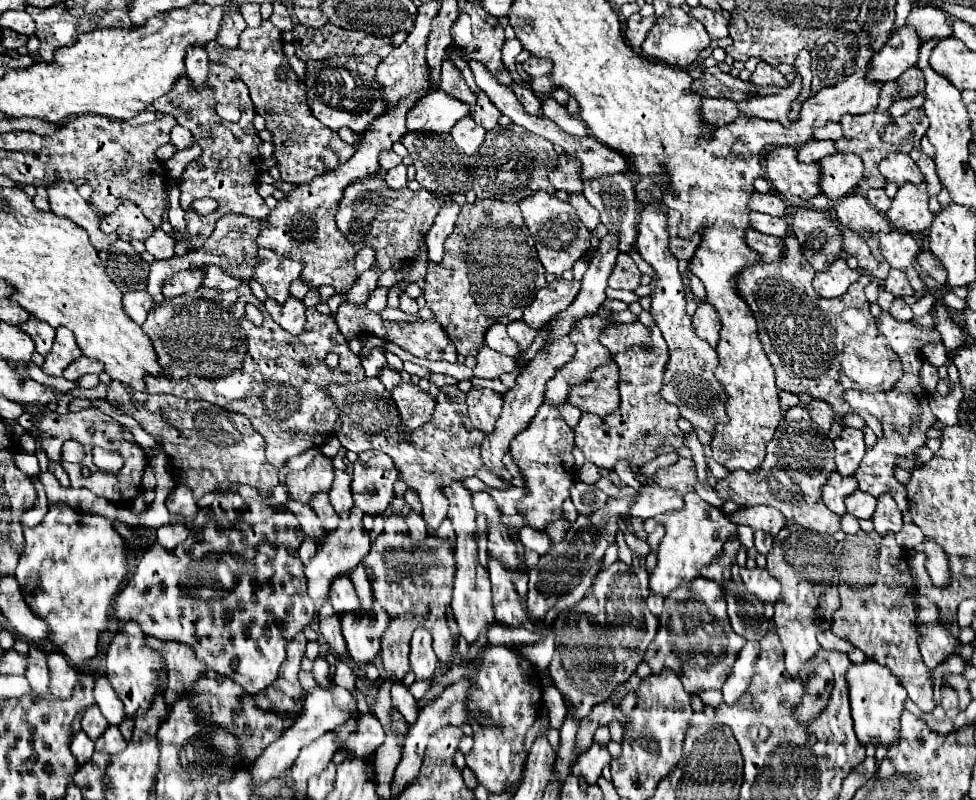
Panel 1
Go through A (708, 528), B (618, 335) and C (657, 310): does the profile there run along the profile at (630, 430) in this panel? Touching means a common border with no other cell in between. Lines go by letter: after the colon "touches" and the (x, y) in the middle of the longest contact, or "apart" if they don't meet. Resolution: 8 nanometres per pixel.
A: apart
B: touches (636, 344)
C: touches (665, 371)

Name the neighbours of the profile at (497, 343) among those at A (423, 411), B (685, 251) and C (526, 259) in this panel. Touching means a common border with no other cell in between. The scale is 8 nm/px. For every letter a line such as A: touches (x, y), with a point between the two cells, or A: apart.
A: apart
B: apart
C: touches (490, 327)

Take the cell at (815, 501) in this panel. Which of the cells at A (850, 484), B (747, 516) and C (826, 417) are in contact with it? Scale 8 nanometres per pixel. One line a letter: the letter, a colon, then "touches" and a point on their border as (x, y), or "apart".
A: touches (822, 498)
B: touches (769, 506)
C: touches (814, 421)

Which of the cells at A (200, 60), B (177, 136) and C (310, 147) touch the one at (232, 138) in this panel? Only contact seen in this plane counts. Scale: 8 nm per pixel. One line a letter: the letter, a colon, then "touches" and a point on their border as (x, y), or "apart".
A: touches (203, 83)
B: touches (188, 130)
C: touches (240, 79)

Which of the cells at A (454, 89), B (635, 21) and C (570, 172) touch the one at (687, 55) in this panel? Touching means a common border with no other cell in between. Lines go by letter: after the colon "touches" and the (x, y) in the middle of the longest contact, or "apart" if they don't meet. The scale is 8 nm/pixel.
A: apart
B: touches (647, 33)
C: apart

